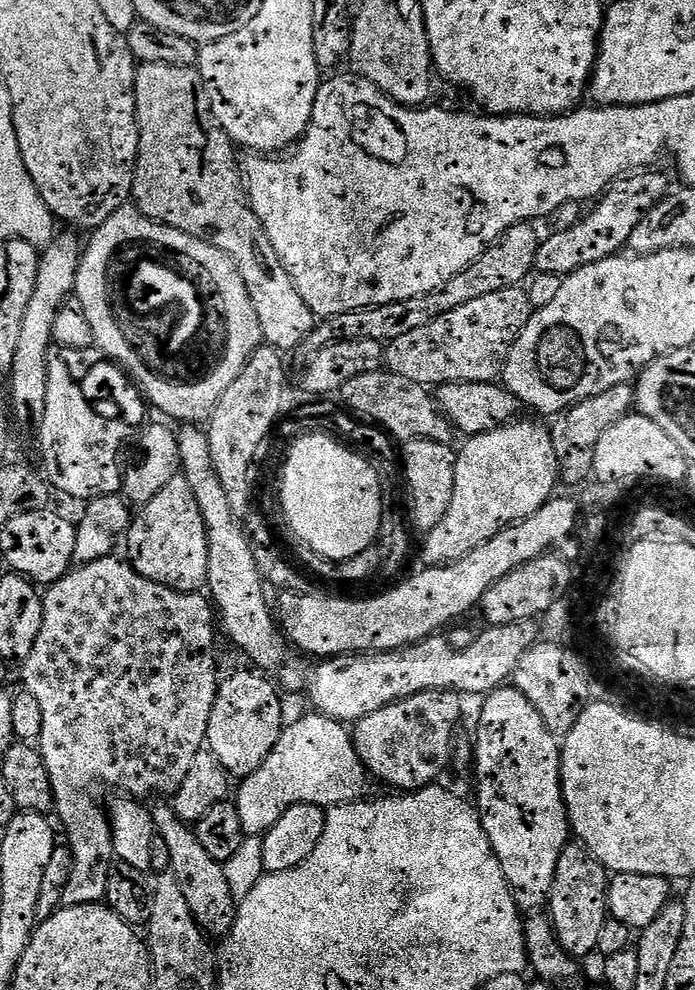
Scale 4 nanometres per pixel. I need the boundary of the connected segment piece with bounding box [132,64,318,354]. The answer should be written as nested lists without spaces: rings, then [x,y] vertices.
[[[140,64],[136,69],[136,125],[140,127],[140,153],[136,155],[132,200],[141,214],[158,224],[202,238],[210,242],[210,246],[218,246],[218,250],[234,258],[238,274],[242,274],[242,282],[246,282],[250,302],[254,302],[254,314],[258,314],[264,344],[281,354],[288,354],[291,348],[303,345],[312,335],[318,317],[312,313],[310,306],[306,306],[306,302],[302,302],[290,274],[286,274],[286,266],[282,266],[278,254],[274,254],[274,246],[270,246],[270,238],[266,238],[266,230],[262,222],[258,222],[258,214],[254,214],[248,202],[242,168],[236,165],[237,149],[212,117],[212,107],[199,71],[192,66]]]

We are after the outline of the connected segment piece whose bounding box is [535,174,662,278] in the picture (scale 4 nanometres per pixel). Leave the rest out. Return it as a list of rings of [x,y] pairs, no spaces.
[[[629,174],[617,180],[599,197],[595,205],[597,208],[592,213],[589,211],[573,229],[545,235],[536,255],[535,271],[563,278],[582,266],[590,266],[594,262],[602,262],[617,255],[627,245],[634,228],[642,218],[662,199],[662,191],[660,192],[656,185],[655,178],[644,175],[648,174]]]

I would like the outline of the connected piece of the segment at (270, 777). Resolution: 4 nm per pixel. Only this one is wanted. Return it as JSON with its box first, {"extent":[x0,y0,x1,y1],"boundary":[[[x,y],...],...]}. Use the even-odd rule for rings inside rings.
{"extent":[234,714,370,837],"boundary":[[[311,714],[287,725],[270,758],[239,781],[234,803],[245,836],[263,837],[290,810],[299,804],[313,804],[325,810],[365,799],[370,777],[358,758],[352,732],[339,720]]]}

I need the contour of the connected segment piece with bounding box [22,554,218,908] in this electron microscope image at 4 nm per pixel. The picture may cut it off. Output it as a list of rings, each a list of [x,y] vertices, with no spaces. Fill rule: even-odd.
[[[115,555],[104,556],[98,561],[92,561],[89,564],[82,564],[73,567],[67,572],[64,577],[58,582],[54,582],[43,593],[42,599],[44,601],[44,609],[42,610],[42,630],[38,634],[38,642],[34,642],[34,650],[30,650],[30,658],[26,658],[22,662],[22,669],[24,668],[24,684],[22,684],[23,691],[34,694],[34,698],[38,698],[39,704],[42,706],[42,734],[38,741],[38,747],[42,758],[46,762],[46,770],[48,777],[52,783],[52,793],[56,799],[54,805],[55,815],[60,815],[61,829],[68,828],[68,840],[66,846],[72,851],[72,869],[70,870],[70,878],[66,882],[66,886],[62,890],[62,898],[60,899],[63,907],[69,908],[70,906],[86,906],[87,904],[101,903],[106,897],[106,882],[108,875],[112,869],[113,863],[116,860],[116,851],[114,850],[114,842],[112,841],[112,826],[110,823],[110,816],[107,811],[104,812],[100,809],[100,804],[91,796],[88,791],[91,790],[92,784],[128,784],[127,795],[132,798],[145,798],[144,796],[160,796],[156,798],[172,798],[175,797],[176,791],[182,786],[182,782],[186,782],[186,774],[190,771],[190,765],[193,764],[194,758],[198,758],[198,754],[205,751],[206,741],[208,738],[208,727],[210,726],[210,710],[214,710],[214,698],[216,697],[216,690],[218,687],[218,675],[216,676],[216,632],[218,636],[218,624],[214,619],[214,608],[210,603],[209,597],[204,594],[197,594],[195,592],[175,592],[166,586],[162,586],[158,582],[150,582],[150,578],[146,578],[142,574],[138,574],[132,569],[132,565],[128,563],[127,559],[120,558],[115,560]]]

